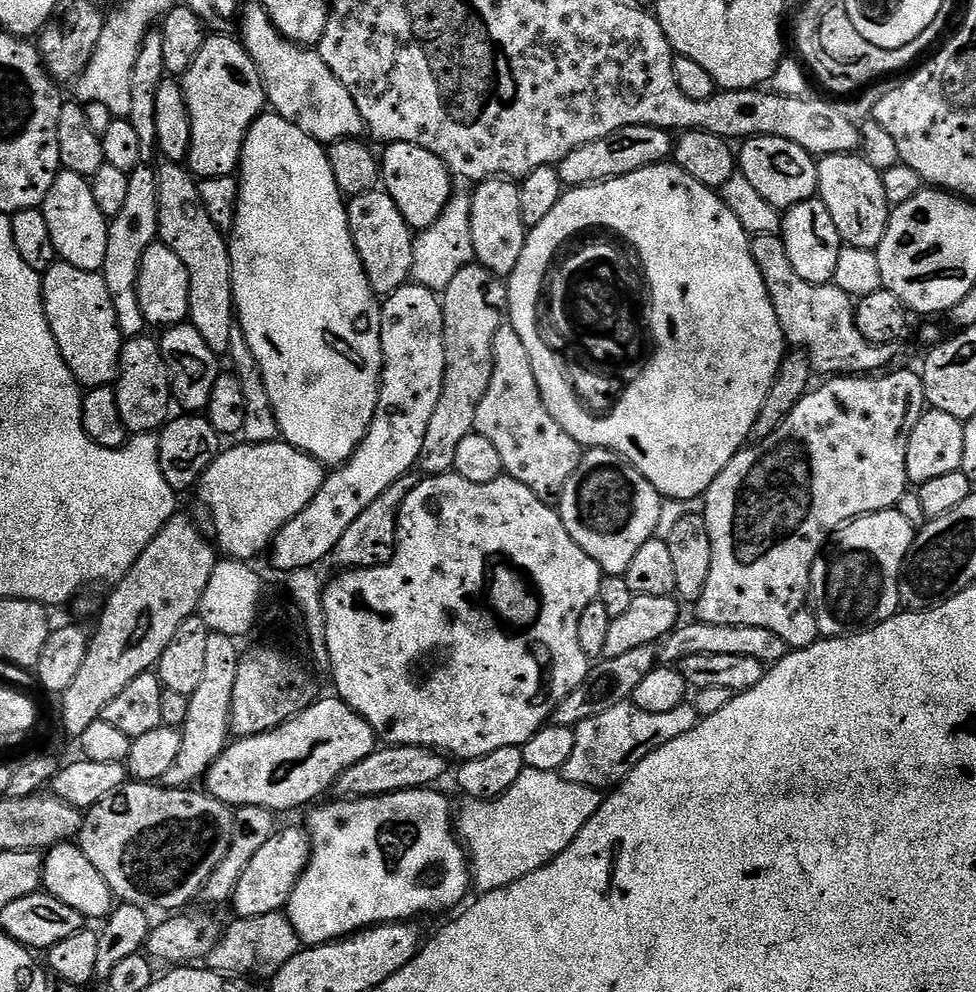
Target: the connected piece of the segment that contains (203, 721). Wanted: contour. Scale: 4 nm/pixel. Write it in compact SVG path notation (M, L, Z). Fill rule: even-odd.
M209 633L206 642L205 669L202 672L202 679L198 684L198 689L188 698L188 710L184 728L181 729L182 746L180 747L178 758L175 759L174 766L163 775L161 783L165 787L181 788L189 787L194 780L200 779L211 768L213 762L220 757L230 742L231 731L231 713L232 696L234 688L234 679L237 678L237 666L240 664L241 651L238 650L237 641L228 635Z

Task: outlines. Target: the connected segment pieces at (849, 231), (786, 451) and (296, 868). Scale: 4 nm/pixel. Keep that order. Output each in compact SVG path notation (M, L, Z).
M843 152L821 156L816 166L816 187L818 198L826 210L830 210L830 218L834 218L834 226L838 226L838 234L847 247L873 250L880 247L886 234L890 205L877 168L870 166L860 154Z
M892 372L883 374L865 374L853 376L851 374L836 374L825 382L821 388L813 387L808 395L796 403L794 410L783 420L770 436L765 440L745 447L731 460L714 478L714 482L704 493L705 510L703 513L706 526L710 530L712 543L712 561L710 562L710 578L706 578L706 586L702 590L700 599L695 601L695 619L702 624L714 626L762 626L762 630L774 630L782 642L786 642L789 649L808 648L816 643L821 635L820 621L817 613L808 609L808 587L812 584L812 567L820 556L820 551L825 551L826 545L831 541L834 533L850 520L857 520L868 512L881 512L887 508L895 508L898 498L909 491L908 475L906 474L906 448L910 446L910 434L914 426L918 426L918 418L926 410L924 398L924 381L921 373Z
M288 828L272 836L258 854L246 866L246 870L233 889L230 904L240 911L244 918L265 916L271 912L280 912L287 905L292 889L296 887L298 877L308 867L308 861L314 851L307 831L299 832L296 828Z

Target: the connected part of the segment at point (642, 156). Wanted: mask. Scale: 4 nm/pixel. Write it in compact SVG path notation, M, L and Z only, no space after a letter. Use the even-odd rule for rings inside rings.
M626 126L601 140L578 146L558 165L561 185L569 189L582 188L586 184L603 184L619 176L634 174L634 170L665 163L673 155L674 136L669 129L658 126Z

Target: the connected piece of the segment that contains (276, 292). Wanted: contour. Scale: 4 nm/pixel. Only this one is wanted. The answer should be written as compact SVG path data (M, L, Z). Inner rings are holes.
M273 111L261 114L250 126L240 155L238 179L240 193L236 203L236 220L232 223L228 253L232 259L232 297L236 303L239 331L250 346L259 375L264 381L264 389L270 394L270 402L278 418L281 437L295 448L301 448L309 456L319 460L321 465L339 466L356 453L356 447L364 441L368 429L372 426L380 397L380 374L384 370L380 337L382 304L376 291L370 286L370 278L366 278L362 258L358 258L358 250L354 246L354 238L350 234L348 225L345 197L338 182L334 182L334 170L330 170L325 145L310 134L298 130L298 126L294 126L289 120Z

